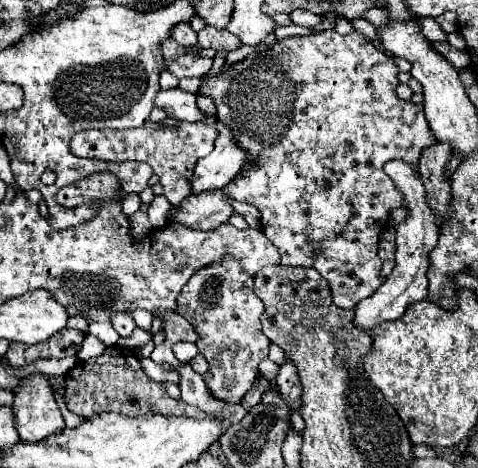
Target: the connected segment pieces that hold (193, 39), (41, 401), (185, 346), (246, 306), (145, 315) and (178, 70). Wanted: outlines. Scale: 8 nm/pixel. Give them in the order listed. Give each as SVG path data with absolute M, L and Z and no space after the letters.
M179 23L173 31L171 31L171 37L183 45L183 47L195 47L197 45L197 33L191 29L191 25L187 23Z
M27 377L15 391L15 429L23 441L35 443L65 429L63 415L45 377Z
M175 343L173 353L181 363L189 363L197 355L197 345L195 343Z
M227 257L221 263L207 265L203 269L199 269L189 279L189 283L181 289L181 293L177 297L177 309L179 309L177 313L183 315L191 325L195 325L197 333L201 335L201 341L197 341L199 351L215 351L215 357L209 357L209 371L203 375L203 381L209 387L209 391L223 401L241 403L243 395L251 389L251 385L257 377L259 361L269 355L269 339L263 335L261 321L259 321L259 317L263 313L263 303L253 293L253 277L247 275L239 267L239 263L231 257Z
M137 309L137 311L133 311L133 313L131 313L131 317L135 319L137 327L141 327L143 331L147 331L147 333L149 333L151 323L153 323L153 315L151 315L149 311L141 311L141 309Z
M181 55L177 61L167 61L167 71L171 71L177 79L183 77L205 77L207 71L213 67L213 59L193 57L193 55Z

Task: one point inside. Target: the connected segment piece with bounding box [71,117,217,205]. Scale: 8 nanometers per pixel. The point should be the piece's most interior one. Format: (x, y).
(172, 148)

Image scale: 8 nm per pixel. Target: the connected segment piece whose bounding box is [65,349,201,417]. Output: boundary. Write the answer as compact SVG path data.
M105 349L101 357L77 361L77 365L67 373L65 399L67 399L67 407L81 417L91 417L103 411L115 411L127 417L139 417L149 413L201 417L201 413L185 413L185 403L171 399L165 393L163 383L149 379L143 373L141 363L135 355L123 353L123 351L111 351L111 349Z

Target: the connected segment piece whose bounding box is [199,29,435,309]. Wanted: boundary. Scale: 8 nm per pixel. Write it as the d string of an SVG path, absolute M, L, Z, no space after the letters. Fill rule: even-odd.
M327 29L327 31L305 35L305 37L287 37L283 41L277 41L267 53L251 55L245 61L241 61L229 69L221 69L221 73L215 79L203 81L199 87L199 95L213 97L213 101L217 105L217 117L233 129L237 143L247 149L249 159L257 159L257 165L249 173L237 175L227 185L227 195L231 199L255 205L261 213L261 219L259 219L261 231L281 253L281 263L287 267L313 267L313 269L317 269L329 281L329 287L333 293L333 303L337 307L343 307L343 309L353 309L353 305L357 301L375 293L375 289L379 289L379 285L385 281L381 277L381 259L377 255L379 235L383 233L391 211L407 205L407 203L403 203L403 195L399 193L399 189L395 189L395 183L383 171L383 165L391 159L401 159L401 161L411 163L411 167L417 171L419 157L421 157L423 149L427 149L435 143L435 137L433 137L429 123L425 119L425 113L423 113L423 105L415 105L413 101L403 101L397 97L397 91L395 91L399 85L397 73L399 73L399 69L393 63L393 59L385 51L379 51L373 45L373 41L367 39L363 33L351 31L347 35L341 35L333 29Z

